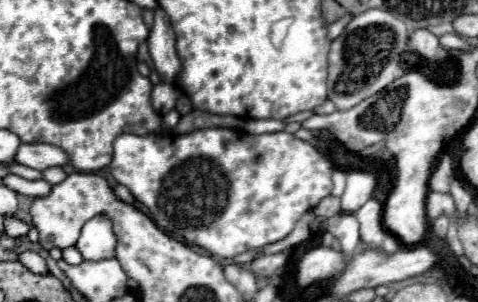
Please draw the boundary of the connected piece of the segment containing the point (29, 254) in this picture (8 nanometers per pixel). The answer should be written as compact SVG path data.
M22 251L22 253L18 255L18 259L20 259L30 271L34 271L36 275L46 275L46 273L48 273L46 261L44 261L38 253L34 253L34 251Z

